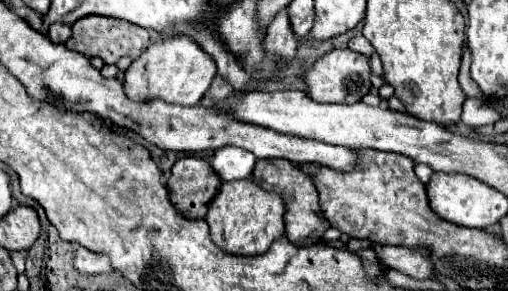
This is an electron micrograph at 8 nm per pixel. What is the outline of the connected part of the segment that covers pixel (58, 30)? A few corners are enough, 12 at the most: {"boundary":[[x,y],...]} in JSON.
{"boundary":[[55,22],[49,26],[49,38],[65,44],[71,36],[71,26]]}

